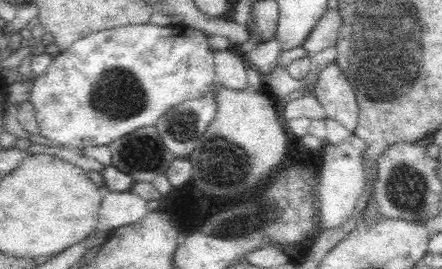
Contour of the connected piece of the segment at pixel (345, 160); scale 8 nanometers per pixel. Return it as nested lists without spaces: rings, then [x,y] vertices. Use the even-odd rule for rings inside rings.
[[[351,134],[341,143],[332,145],[323,143],[322,146],[322,173],[318,177],[318,199],[320,201],[320,214],[322,229],[339,227],[356,206],[356,201],[363,191],[365,185],[365,166],[362,160],[362,152],[365,152],[366,143],[364,139]]]

